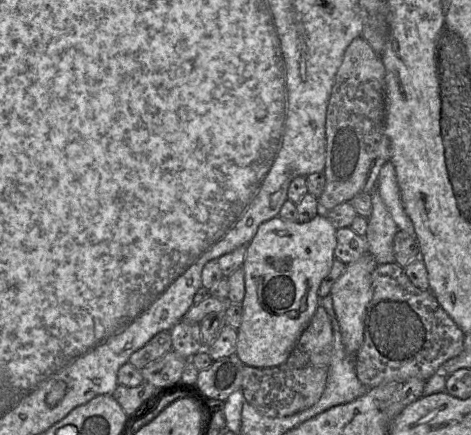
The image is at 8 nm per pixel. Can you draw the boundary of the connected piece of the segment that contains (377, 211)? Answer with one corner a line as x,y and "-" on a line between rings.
376,190
372,193
372,213
368,218
368,228
365,234
367,252
377,264
394,263
393,240
399,231
385,203

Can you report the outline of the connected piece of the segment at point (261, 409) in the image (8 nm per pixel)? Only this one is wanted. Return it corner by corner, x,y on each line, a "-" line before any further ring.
319,304
309,325
284,363
269,368
244,365
241,390
245,401
262,415
272,418
290,416
310,408
317,403
325,390
332,350
331,321
325,308

